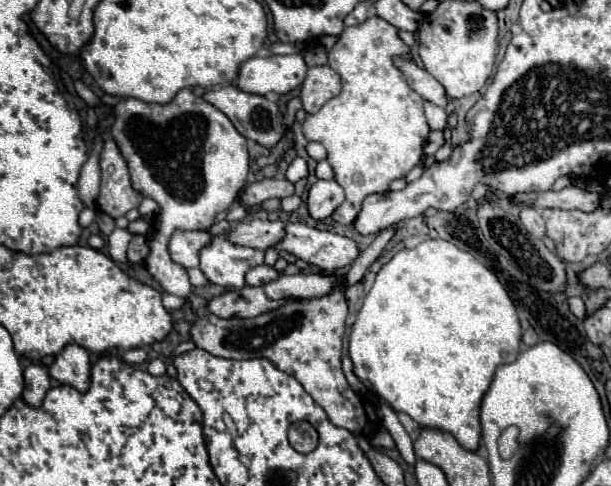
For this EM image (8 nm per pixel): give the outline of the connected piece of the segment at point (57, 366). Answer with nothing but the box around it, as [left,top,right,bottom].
[50,345,90,393]

